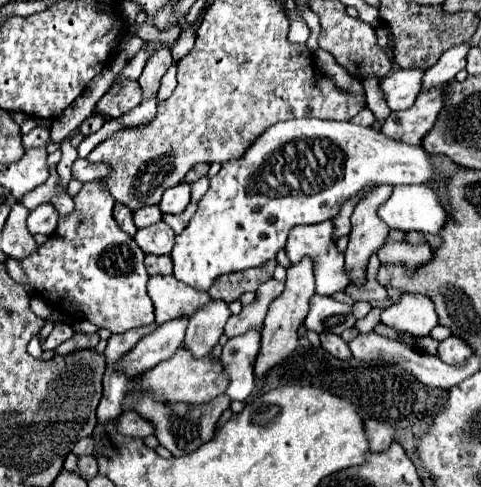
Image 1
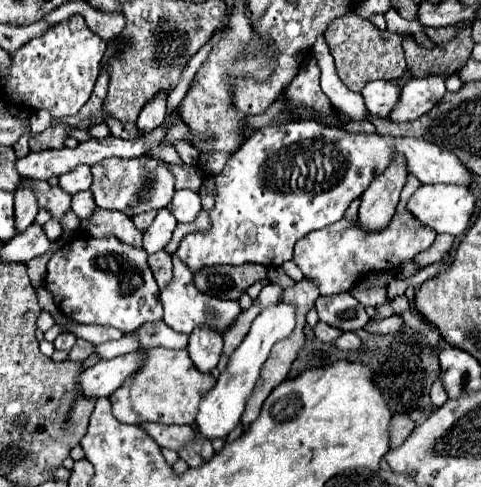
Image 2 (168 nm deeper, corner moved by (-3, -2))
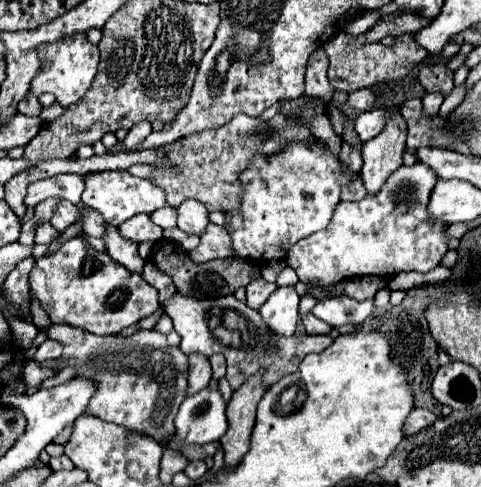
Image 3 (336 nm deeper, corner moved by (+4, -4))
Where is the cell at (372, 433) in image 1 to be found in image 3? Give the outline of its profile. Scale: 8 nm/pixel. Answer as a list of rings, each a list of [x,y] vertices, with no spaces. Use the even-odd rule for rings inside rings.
[[[414,408],[414,410],[408,414],[406,422],[404,422],[404,436],[412,436],[412,434],[428,428],[436,418],[438,418],[438,416],[436,416],[434,412],[430,412],[430,410]]]

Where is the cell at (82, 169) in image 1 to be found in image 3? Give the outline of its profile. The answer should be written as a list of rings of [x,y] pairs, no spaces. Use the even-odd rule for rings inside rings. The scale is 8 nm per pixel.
[[[60,174],[60,176],[52,176],[40,182],[34,182],[28,188],[26,194],[26,206],[36,206],[42,200],[48,198],[62,198],[68,200],[72,204],[80,202],[80,196],[84,192],[84,178],[78,174]]]

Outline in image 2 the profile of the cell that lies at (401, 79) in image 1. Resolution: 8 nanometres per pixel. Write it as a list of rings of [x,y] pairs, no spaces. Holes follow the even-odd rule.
[[[385,80],[369,82],[361,90],[367,110],[373,116],[381,116],[381,118],[385,118],[387,112],[391,112],[391,108],[399,100],[399,92],[401,90],[399,90],[399,86],[395,86],[395,82],[385,82]]]

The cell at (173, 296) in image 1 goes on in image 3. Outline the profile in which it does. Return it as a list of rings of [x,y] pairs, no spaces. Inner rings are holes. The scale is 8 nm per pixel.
[[[176,292],[172,298],[166,298],[162,302],[164,312],[172,318],[174,330],[180,334],[182,344],[180,350],[184,354],[204,354],[212,356],[214,352],[220,352],[228,360],[228,382],[236,390],[248,376],[252,376],[256,370],[264,368],[264,384],[272,386],[282,376],[296,372],[298,364],[312,352],[326,350],[334,338],[332,336],[276,336],[272,334],[260,314],[252,308],[248,308],[244,302],[236,300],[234,296],[224,296],[216,300],[196,300],[192,296],[182,296]]]

